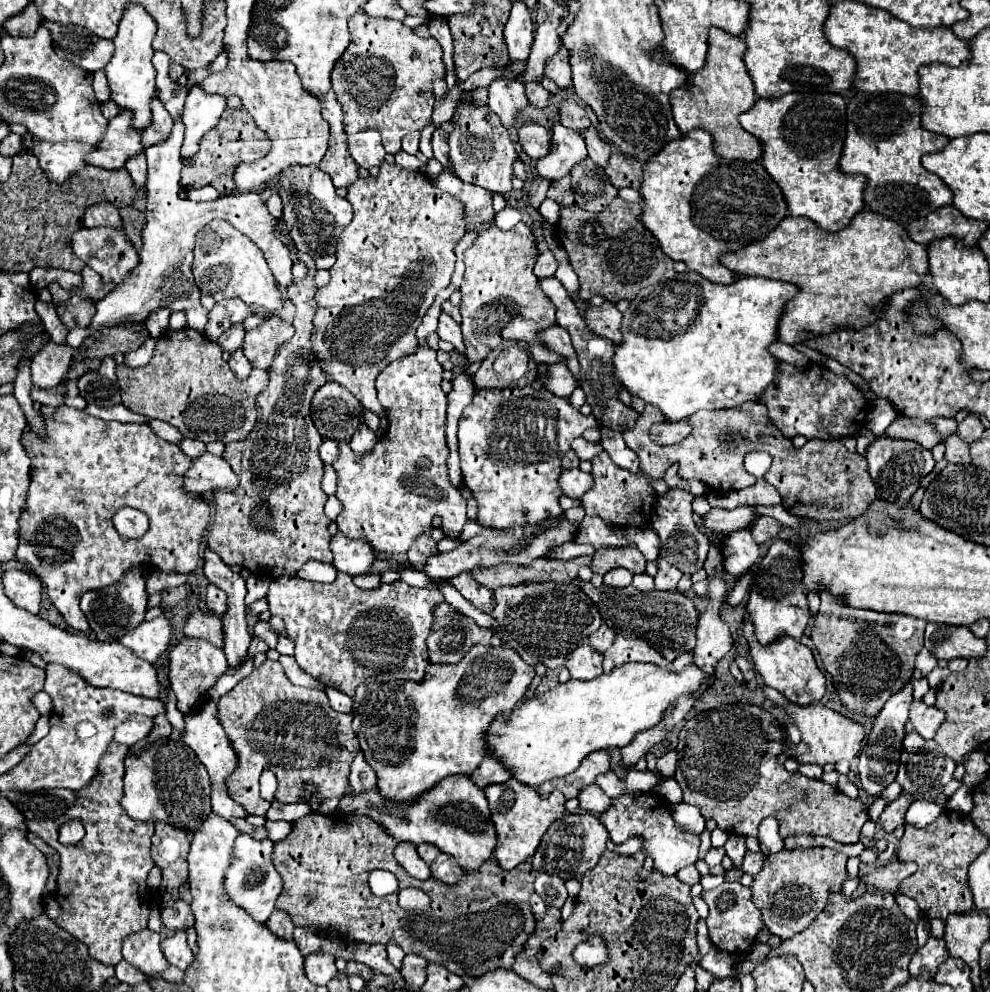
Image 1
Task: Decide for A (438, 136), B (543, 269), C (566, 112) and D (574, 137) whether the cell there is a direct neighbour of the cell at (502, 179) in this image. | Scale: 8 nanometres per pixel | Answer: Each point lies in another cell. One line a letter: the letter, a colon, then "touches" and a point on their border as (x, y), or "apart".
A: touches (446, 144)
B: apart
C: apart
D: apart

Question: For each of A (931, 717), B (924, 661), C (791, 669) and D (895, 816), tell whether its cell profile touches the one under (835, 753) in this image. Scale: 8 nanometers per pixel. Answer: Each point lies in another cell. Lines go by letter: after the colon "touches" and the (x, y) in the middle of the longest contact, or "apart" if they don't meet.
A: apart
B: apart
C: touches (786, 698)
D: apart

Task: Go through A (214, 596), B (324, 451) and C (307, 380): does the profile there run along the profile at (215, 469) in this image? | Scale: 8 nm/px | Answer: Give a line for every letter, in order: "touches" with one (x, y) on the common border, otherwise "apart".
A: apart
B: apart
C: touches (233, 472)

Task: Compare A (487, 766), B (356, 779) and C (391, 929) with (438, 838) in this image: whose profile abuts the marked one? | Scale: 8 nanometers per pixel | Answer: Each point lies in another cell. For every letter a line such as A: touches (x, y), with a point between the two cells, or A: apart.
A: touches (475, 784)
B: touches (364, 791)
C: touches (395, 847)

